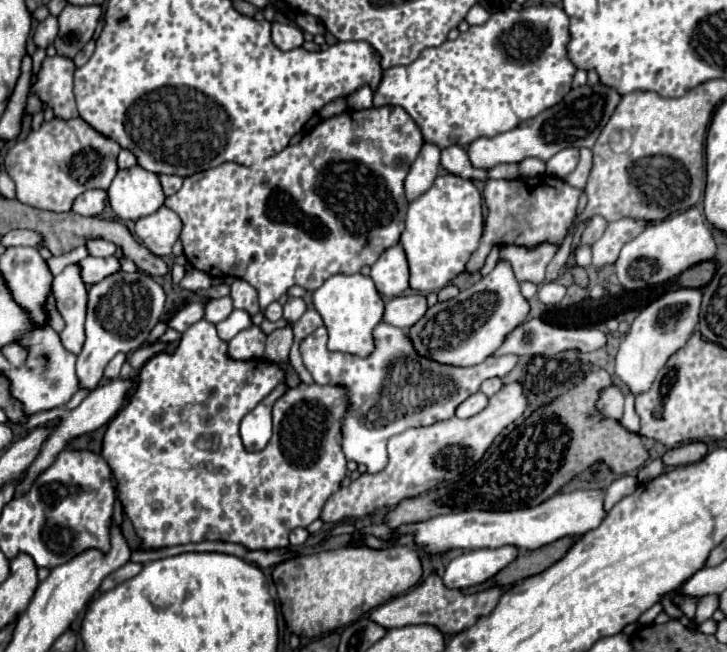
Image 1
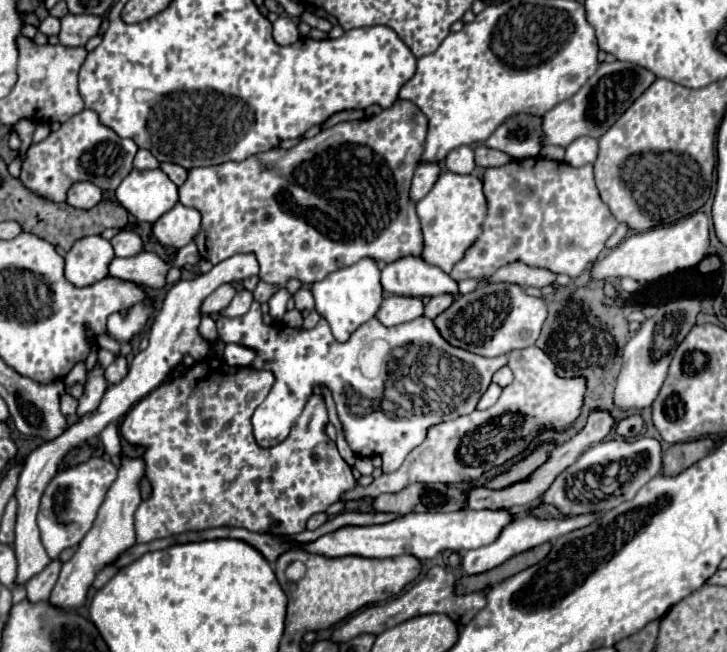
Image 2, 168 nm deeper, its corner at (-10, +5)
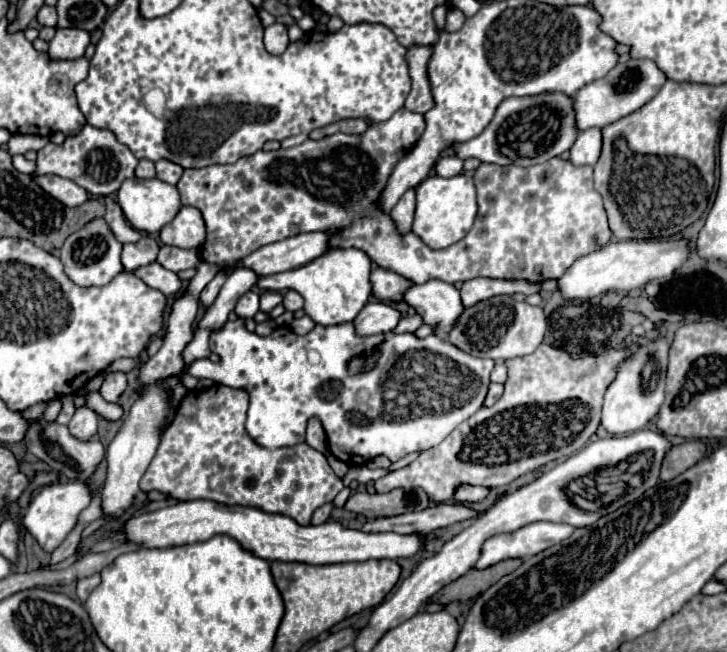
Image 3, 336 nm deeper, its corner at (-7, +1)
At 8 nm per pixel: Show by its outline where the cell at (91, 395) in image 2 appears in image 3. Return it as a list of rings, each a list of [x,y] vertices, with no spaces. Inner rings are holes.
[[[87,406],[77,408],[75,416],[69,422],[69,432],[77,440],[89,440],[91,436],[97,434],[97,422],[99,422],[99,418],[91,408],[87,408]]]

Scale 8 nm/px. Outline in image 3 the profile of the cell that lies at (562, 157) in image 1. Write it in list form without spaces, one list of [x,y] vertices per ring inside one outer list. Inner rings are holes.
[[[589,128],[579,132],[577,142],[571,148],[571,162],[577,166],[593,166],[601,154],[601,128]]]

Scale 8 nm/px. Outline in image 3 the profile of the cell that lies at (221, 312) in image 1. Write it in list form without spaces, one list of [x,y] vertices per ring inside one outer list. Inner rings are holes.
[[[247,292],[245,296],[239,298],[235,306],[235,314],[239,318],[253,318],[259,312],[259,294],[257,292]]]

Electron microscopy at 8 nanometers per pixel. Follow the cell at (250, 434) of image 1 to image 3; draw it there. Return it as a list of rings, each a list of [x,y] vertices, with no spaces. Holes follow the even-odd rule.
[[[237,318],[235,322],[227,322],[221,330],[213,332],[211,336],[211,352],[215,352],[221,360],[219,364],[209,364],[209,360],[197,360],[189,366],[189,374],[195,376],[195,378],[211,378],[215,380],[217,384],[221,382],[223,386],[229,386],[229,388],[243,388],[247,394],[249,394],[249,410],[247,410],[247,422],[245,422],[245,428],[249,432],[249,436],[263,448],[267,450],[273,450],[273,448],[281,448],[281,446],[295,446],[295,444],[301,444],[305,442],[305,426],[309,422],[309,418],[317,418],[321,420],[323,424],[323,430],[327,434],[327,446],[331,450],[331,454],[339,460],[343,460],[345,464],[349,466],[363,466],[367,462],[371,462],[375,456],[387,456],[391,462],[397,462],[399,458],[411,454],[411,452],[423,452],[427,448],[433,448],[437,446],[449,432],[453,432],[463,420],[467,420],[469,416],[473,416],[481,406],[483,406],[483,400],[485,400],[485,394],[487,394],[487,388],[489,388],[489,374],[495,366],[493,360],[485,360],[485,358],[477,358],[477,356],[471,356],[463,350],[459,350],[457,346],[453,346],[449,340],[441,338],[441,336],[427,336],[423,340],[419,340],[415,334],[393,334],[393,332],[387,332],[387,334],[377,334],[377,336],[357,336],[355,330],[353,330],[353,324],[351,322],[345,322],[345,324],[337,324],[337,326],[315,326],[309,334],[305,336],[299,336],[295,332],[291,332],[289,328],[283,328],[279,326],[277,330],[273,330],[269,336],[257,336],[255,332],[249,332],[243,324],[241,318]],[[373,348],[381,348],[381,358],[377,362],[377,368],[373,368],[371,372],[363,372],[363,374],[357,374],[357,376],[349,376],[347,374],[347,362],[357,356],[361,350],[373,350]]]

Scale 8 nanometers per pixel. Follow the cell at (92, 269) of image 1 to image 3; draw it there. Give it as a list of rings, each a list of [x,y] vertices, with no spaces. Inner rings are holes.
[[[153,262],[149,266],[143,266],[139,270],[135,270],[135,276],[139,276],[145,284],[149,284],[151,288],[161,290],[165,296],[177,294],[181,290],[181,280],[175,272],[163,268],[159,262]]]

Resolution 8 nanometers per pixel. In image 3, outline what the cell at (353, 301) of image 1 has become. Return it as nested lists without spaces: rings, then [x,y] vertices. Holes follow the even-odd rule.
[[[331,248],[315,260],[273,276],[259,278],[259,288],[267,290],[297,290],[305,300],[305,314],[321,326],[351,322],[371,296],[369,284],[371,260],[363,250],[357,248]]]

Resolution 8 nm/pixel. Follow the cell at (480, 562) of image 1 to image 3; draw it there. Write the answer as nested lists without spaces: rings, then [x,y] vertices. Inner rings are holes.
[[[533,522],[511,534],[493,536],[483,544],[483,554],[477,560],[475,568],[489,568],[497,562],[509,558],[527,558],[535,556],[553,544],[563,542],[573,534],[573,526],[555,524],[555,522]]]

